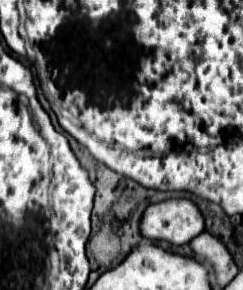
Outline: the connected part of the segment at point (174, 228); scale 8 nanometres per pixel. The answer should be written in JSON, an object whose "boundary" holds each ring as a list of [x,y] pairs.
{"boundary":[[[189,199],[161,201],[145,209],[139,233],[151,241],[185,245],[203,233],[203,215]]]}

